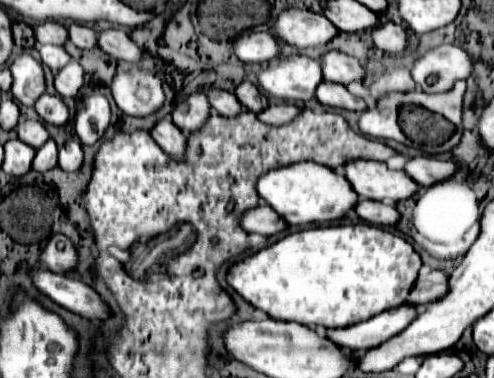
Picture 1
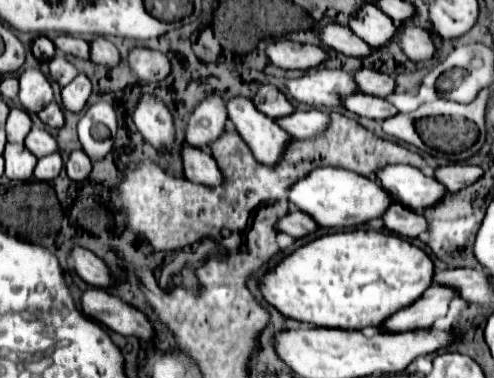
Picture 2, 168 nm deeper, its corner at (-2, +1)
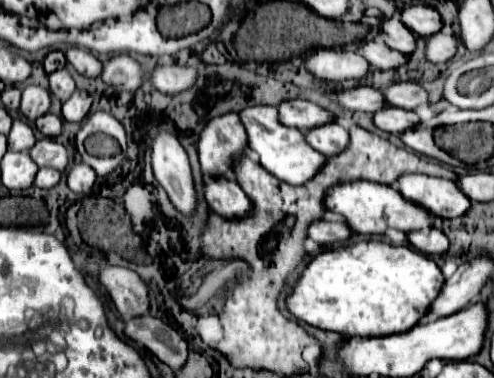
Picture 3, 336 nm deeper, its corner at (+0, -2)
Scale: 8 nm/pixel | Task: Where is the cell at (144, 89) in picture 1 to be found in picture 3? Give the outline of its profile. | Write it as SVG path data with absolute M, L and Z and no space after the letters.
M158 131L152 139L152 169L176 209L190 215L196 207L190 163L176 135Z

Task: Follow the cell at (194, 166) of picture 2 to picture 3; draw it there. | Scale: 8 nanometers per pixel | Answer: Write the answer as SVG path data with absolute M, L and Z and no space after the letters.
M204 177L202 189L210 209L222 217L242 217L252 207L240 185L228 177Z

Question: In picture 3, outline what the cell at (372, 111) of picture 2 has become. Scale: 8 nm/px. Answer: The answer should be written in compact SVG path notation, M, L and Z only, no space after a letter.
M390 105L390 107L384 107L384 109L376 111L372 115L372 121L378 129L400 135L404 129L414 127L418 123L418 117L416 117L414 111L406 111L406 109Z

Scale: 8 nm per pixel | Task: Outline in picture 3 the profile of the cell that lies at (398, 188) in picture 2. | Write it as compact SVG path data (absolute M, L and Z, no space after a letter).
M408 173L398 177L396 189L406 201L424 207L432 215L434 226L436 217L460 217L470 207L470 199L466 199L466 195L462 195L462 191L458 191L458 185L450 179Z

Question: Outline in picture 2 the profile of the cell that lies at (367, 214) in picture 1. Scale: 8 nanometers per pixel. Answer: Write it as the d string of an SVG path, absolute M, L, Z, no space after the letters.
M394 202L392 208L386 210L382 220L390 232L400 234L404 238L420 238L420 234L428 232L426 218L422 214L416 214L408 208L404 208L398 202Z

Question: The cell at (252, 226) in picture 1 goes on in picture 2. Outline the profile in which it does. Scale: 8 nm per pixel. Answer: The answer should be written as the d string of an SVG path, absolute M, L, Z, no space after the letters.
M290 208L290 212L278 222L280 232L286 232L294 238L304 238L308 234L314 234L318 224L312 220L312 216L306 216L306 212L300 212L298 208Z

